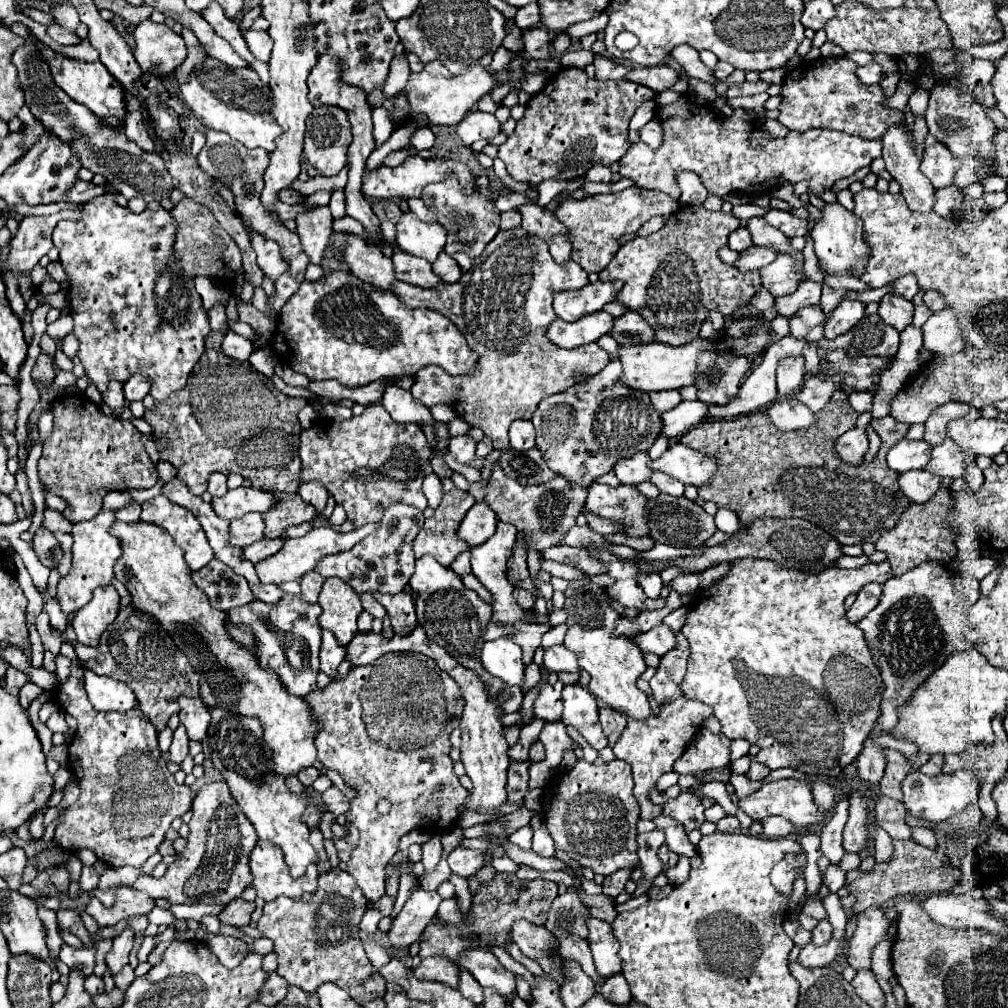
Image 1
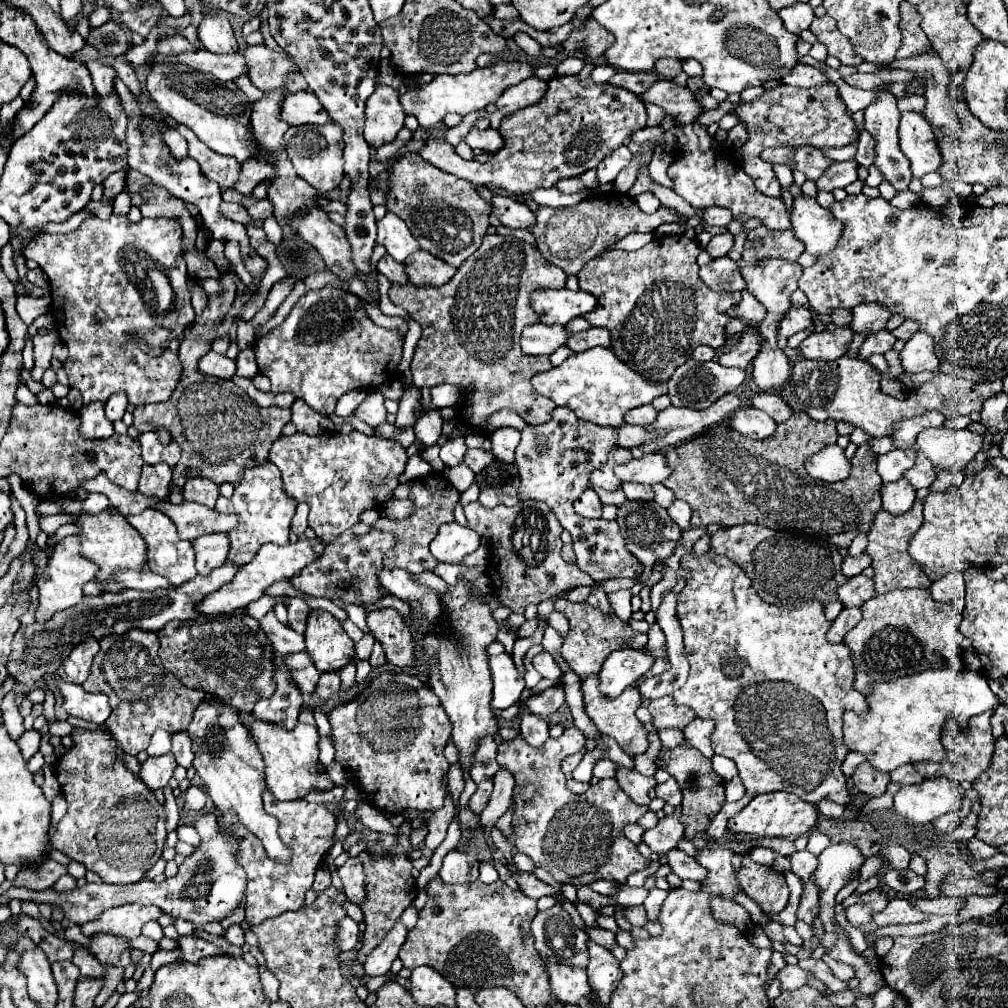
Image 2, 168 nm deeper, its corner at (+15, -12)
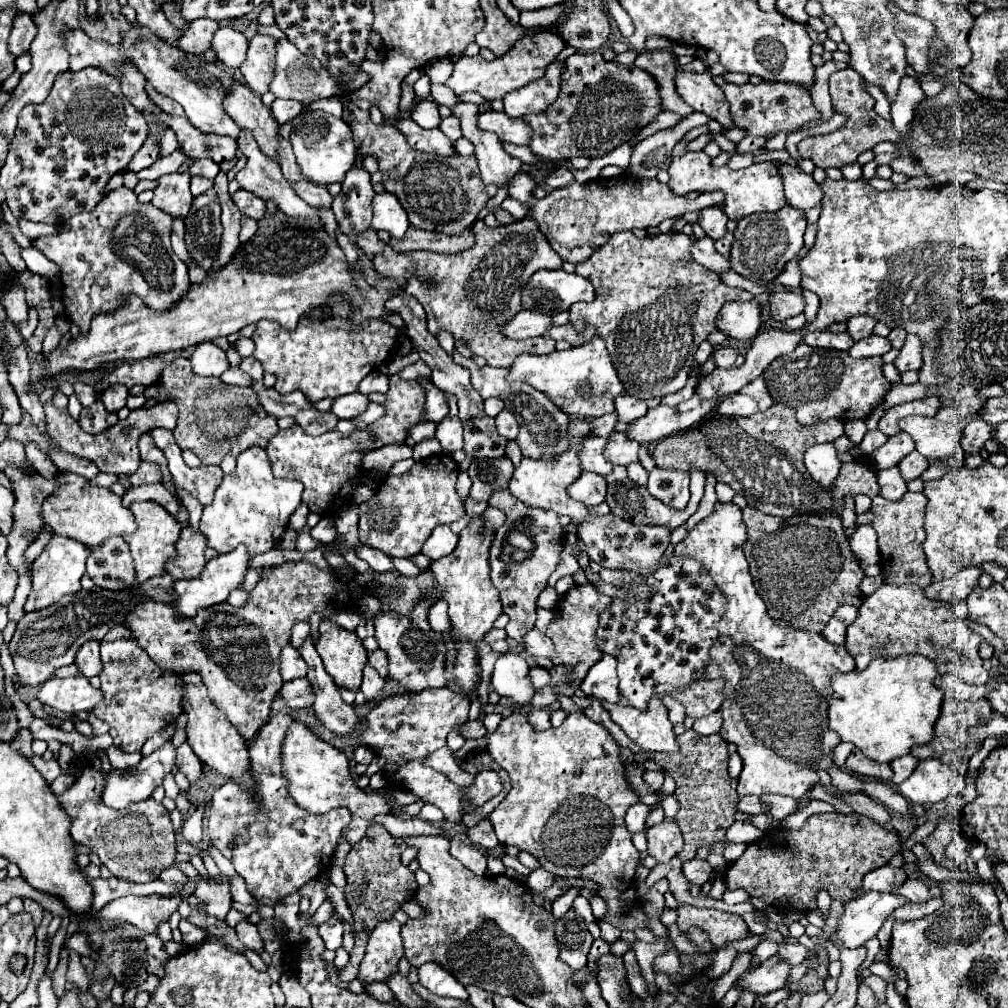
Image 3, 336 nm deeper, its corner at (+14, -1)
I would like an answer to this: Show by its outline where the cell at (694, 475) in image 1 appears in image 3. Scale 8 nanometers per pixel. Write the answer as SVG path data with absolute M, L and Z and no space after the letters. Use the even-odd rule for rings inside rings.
M613 431L613 435L609 435L609 445L605 445L605 457L613 465L637 463L639 461L639 443L629 441L625 437L625 433Z

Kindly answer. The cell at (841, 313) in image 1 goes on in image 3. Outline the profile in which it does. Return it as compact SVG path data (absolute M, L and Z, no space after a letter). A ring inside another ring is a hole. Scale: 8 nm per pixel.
M817 331L817 333L809 333L803 341L811 347L825 347L825 349L839 349L839 351L849 351L849 347L853 347L853 339L849 337L849 333Z

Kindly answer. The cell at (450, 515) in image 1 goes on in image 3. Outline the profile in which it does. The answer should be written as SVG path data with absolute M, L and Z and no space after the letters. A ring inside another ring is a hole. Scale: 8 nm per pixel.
M437 453L415 463L401 477L387 477L375 495L359 505L359 541L379 549L389 557L411 557L437 525L447 525L465 515L465 507L455 491L459 465L449 453Z

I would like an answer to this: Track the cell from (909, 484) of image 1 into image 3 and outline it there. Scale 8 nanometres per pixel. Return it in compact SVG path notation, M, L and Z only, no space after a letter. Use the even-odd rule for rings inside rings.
M899 467L877 471L877 483L881 487L879 495L889 501L899 501L907 493L907 483L903 481Z

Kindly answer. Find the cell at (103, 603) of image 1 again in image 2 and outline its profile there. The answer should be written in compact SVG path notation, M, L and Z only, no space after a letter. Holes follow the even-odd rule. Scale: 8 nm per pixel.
M86 638L84 642L80 642L72 654L64 660L64 664L58 670L58 676L66 682L74 682L74 684L82 684L88 674L90 674L90 666L92 666L92 658L96 656L96 652L100 650L96 638Z

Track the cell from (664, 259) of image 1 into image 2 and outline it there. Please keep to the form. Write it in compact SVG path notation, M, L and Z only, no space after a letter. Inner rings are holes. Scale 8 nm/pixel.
M668 234L654 238L650 244L634 252L612 248L604 256L592 258L578 274L580 290L590 292L598 298L598 306L590 314L584 314L584 318L592 326L608 328L612 334L614 354L630 368L646 374L646 378L658 382L670 380L672 372L692 356L692 350L698 344L718 348L726 342L726 324L732 320L728 316L728 310L740 302L740 292L718 294L704 286L698 276L700 266L696 264L696 256L700 252L702 246L694 238L688 238L686 234Z

